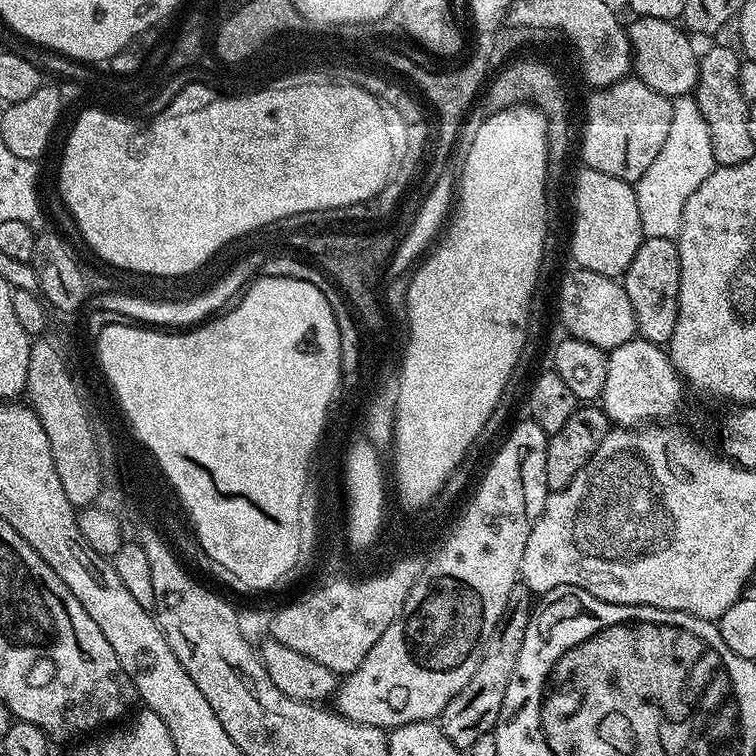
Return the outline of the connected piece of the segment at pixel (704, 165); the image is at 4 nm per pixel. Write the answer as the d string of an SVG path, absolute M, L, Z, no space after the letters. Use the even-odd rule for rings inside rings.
M695 98L687 103L688 108L673 107L670 131L666 134L666 142L662 142L662 150L658 150L658 158L654 158L646 174L642 174L642 178L634 184L640 231L647 238L671 240L675 237L680 231L686 198L690 198L690 194L694 194L694 190L698 190L698 186L702 186L702 182L706 182L718 166L706 118L702 118L702 110L698 110Z

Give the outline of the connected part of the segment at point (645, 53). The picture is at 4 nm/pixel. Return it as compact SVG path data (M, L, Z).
M636 16L633 24L627 25L628 41L632 47L632 67L635 79L646 82L650 90L658 90L658 94L669 98L676 96L687 97L695 89L696 81L700 78L700 62L698 59L698 48L691 44L689 33L679 23L663 20L662 18L646 18Z

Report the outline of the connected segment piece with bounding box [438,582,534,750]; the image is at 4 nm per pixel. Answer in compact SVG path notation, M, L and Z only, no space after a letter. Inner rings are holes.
M518 582L514 590L510 590L510 598L494 634L484 647L482 658L478 662L478 670L470 674L470 682L450 698L438 717L440 729L454 742L454 746L466 750L481 734L493 731L502 714L502 702L506 698L506 686L510 686L510 674L514 674L514 666L518 662L518 654L522 650L522 638L526 638L528 617L532 615L534 594L527 584Z

